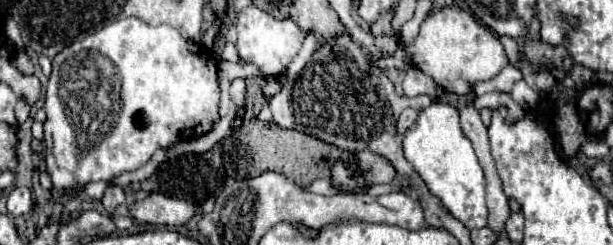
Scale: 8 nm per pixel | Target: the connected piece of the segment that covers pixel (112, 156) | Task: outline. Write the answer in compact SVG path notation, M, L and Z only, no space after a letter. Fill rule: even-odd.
M128 17L122 21L114 21L112 25L104 27L102 31L90 35L90 41L80 41L80 43L72 43L70 47L62 49L54 59L52 59L52 75L46 87L46 101L44 101L44 111L46 113L46 121L43 123L44 141L47 149L45 149L46 171L54 183L56 189L76 189L80 191L86 183L90 181L108 181L110 177L116 177L120 173L126 171L136 171L142 165L146 165L150 161L150 157L156 153L156 149L160 147L170 147L174 143L178 143L180 139L188 139L188 137L198 137L208 133L214 123L218 121L218 99L220 99L220 89L218 89L218 67L214 57L210 55L208 49L202 49L200 45L192 45L190 41L186 41L174 27L170 25L146 25L142 23L142 27L138 25L136 17Z

